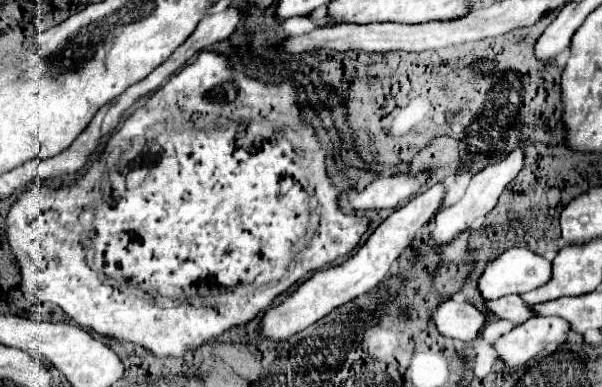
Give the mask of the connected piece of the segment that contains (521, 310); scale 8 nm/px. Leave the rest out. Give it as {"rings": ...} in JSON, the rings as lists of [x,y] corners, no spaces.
{"rings":[[[507,295],[497,301],[487,301],[487,311],[491,311],[493,315],[497,315],[501,319],[511,319],[517,323],[523,323],[523,321],[535,317],[535,313],[531,313],[531,305],[523,303],[523,299],[519,295]]]}

